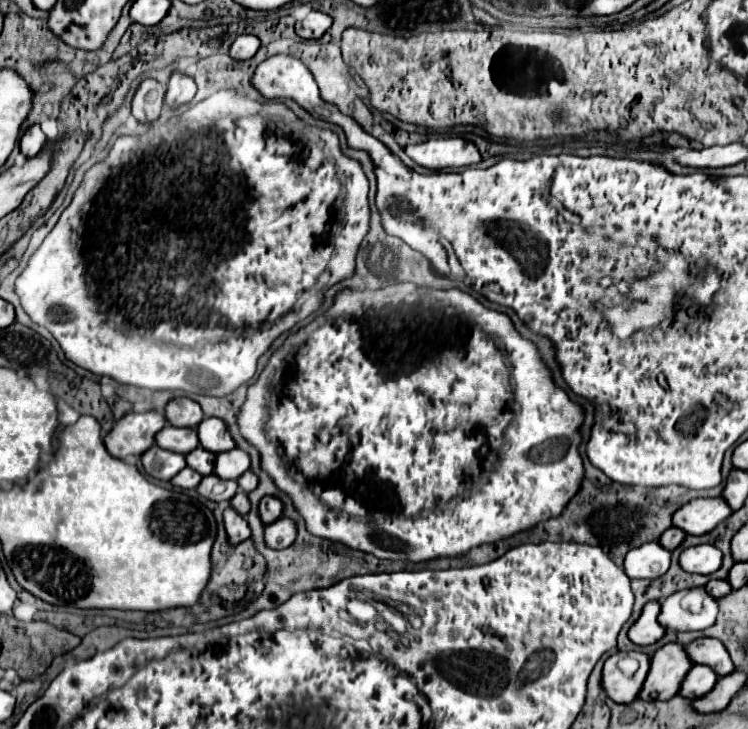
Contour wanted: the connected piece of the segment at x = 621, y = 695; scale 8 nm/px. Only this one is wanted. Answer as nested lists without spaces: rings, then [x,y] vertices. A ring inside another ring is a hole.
[[[621,651],[621,653],[611,655],[605,661],[603,681],[601,681],[607,697],[617,701],[617,703],[631,703],[633,699],[637,699],[641,685],[647,677],[647,671],[649,671],[649,655],[647,653],[641,653],[641,651],[625,651],[623,653]],[[623,657],[633,657],[633,659],[639,661],[639,669],[635,671],[635,675],[629,677],[617,667],[617,661],[623,659]]]

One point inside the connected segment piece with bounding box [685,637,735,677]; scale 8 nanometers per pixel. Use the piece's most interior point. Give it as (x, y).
(708, 651)

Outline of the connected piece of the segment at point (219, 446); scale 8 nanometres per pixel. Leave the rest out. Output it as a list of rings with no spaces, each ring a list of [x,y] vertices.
[[[203,419],[197,427],[201,447],[211,453],[223,453],[235,447],[235,441],[221,419]]]

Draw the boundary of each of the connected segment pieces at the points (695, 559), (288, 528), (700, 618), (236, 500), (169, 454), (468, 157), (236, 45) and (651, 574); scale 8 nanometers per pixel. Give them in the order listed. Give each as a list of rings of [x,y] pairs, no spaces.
[[[697,545],[697,547],[685,549],[681,553],[679,563],[689,573],[711,575],[711,573],[715,573],[721,567],[723,553],[717,547],[713,547],[713,545]]]
[[[279,517],[275,523],[265,527],[265,541],[271,549],[285,549],[297,539],[297,523],[289,517]]]
[[[703,587],[685,589],[669,595],[661,603],[661,613],[657,621],[665,629],[675,631],[701,631],[717,621],[719,605]]]
[[[239,489],[239,491],[237,491],[237,495],[231,499],[231,507],[233,507],[233,509],[237,509],[241,515],[247,515],[247,513],[249,513],[249,509],[251,509],[251,501],[249,501],[247,493]]]
[[[153,445],[147,453],[143,453],[141,457],[145,471],[161,481],[171,481],[187,463],[185,463],[185,455],[175,453],[175,451],[167,451],[161,449],[157,445]]]
[[[437,137],[417,145],[407,145],[405,153],[415,163],[429,169],[465,167],[481,161],[477,145],[463,137]]]
[[[239,35],[231,45],[233,59],[251,59],[259,49],[259,39],[255,35]]]
[[[649,541],[629,551],[623,567],[631,579],[655,579],[669,569],[669,563],[671,551],[661,547],[659,541]]]

